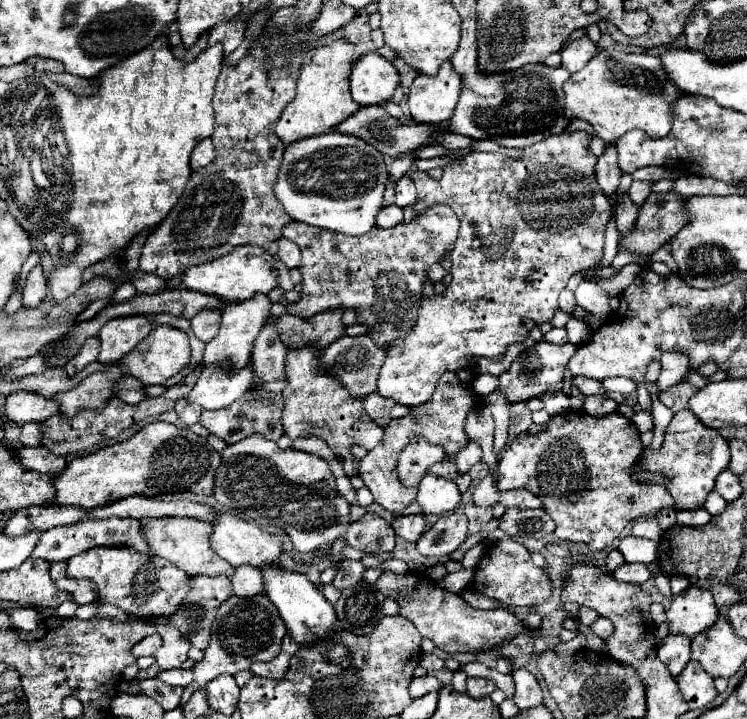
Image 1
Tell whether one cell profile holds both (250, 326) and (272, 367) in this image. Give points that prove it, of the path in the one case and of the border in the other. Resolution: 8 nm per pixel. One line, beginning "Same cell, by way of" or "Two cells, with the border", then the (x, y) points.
Two cells, with the border (251, 360), (253, 343), (255, 342), (255, 339), (259, 336), (261, 329), (263, 329), (263, 327), (268, 323)

